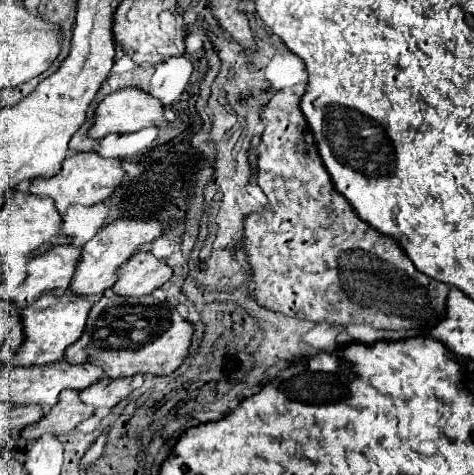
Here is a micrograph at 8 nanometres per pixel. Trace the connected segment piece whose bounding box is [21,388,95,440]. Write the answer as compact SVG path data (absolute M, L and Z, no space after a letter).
M67 388L59 394L59 402L39 422L25 428L21 432L21 436L29 438L29 440L35 440L43 434L61 436L61 434L67 434L67 432L75 430L77 424L81 424L83 420L93 416L93 412L95 412L95 408L89 408L87 404L81 404L79 390Z

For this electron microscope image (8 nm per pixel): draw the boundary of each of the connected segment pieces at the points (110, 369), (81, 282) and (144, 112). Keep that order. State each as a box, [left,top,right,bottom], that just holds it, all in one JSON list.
[[65,296,193,376],[71,218,165,296],[89,86,165,138]]

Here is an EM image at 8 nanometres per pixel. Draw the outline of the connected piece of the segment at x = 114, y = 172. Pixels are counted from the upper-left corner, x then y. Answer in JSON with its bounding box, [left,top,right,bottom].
[29,152,125,214]

